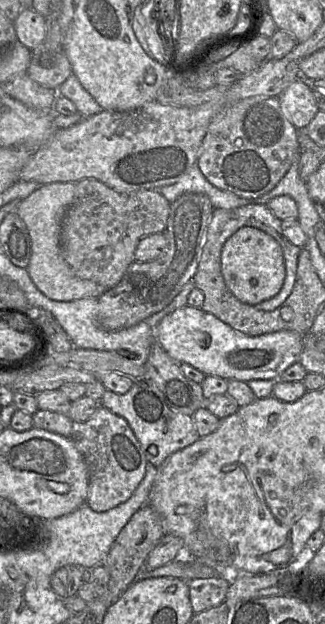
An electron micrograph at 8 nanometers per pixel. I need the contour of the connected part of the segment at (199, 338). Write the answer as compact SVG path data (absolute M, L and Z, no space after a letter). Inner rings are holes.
M188 305L166 315L155 327L156 342L177 363L187 363L205 375L249 382L277 380L291 365L299 361L303 335L282 330L250 337L240 333L201 308Z

